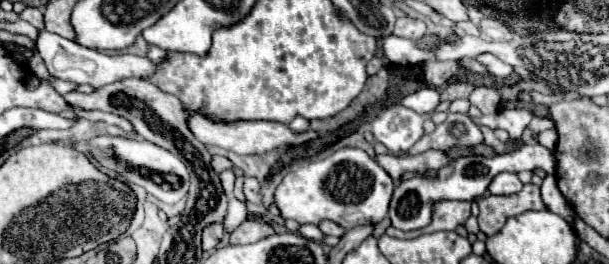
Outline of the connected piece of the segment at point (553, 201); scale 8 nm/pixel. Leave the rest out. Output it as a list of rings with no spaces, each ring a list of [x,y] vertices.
[[[545,176],[543,184],[541,184],[541,198],[543,198],[543,204],[547,210],[551,210],[553,214],[559,214],[569,226],[575,224],[575,210],[569,206],[565,196],[561,194],[555,176]]]

